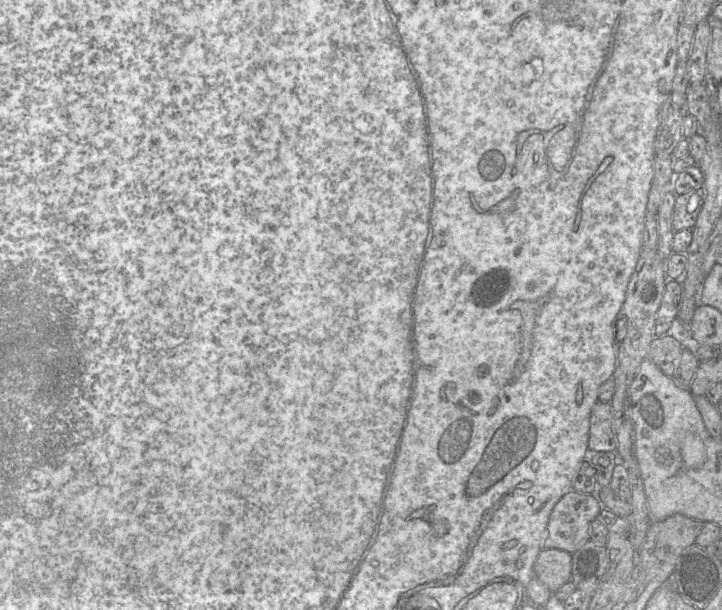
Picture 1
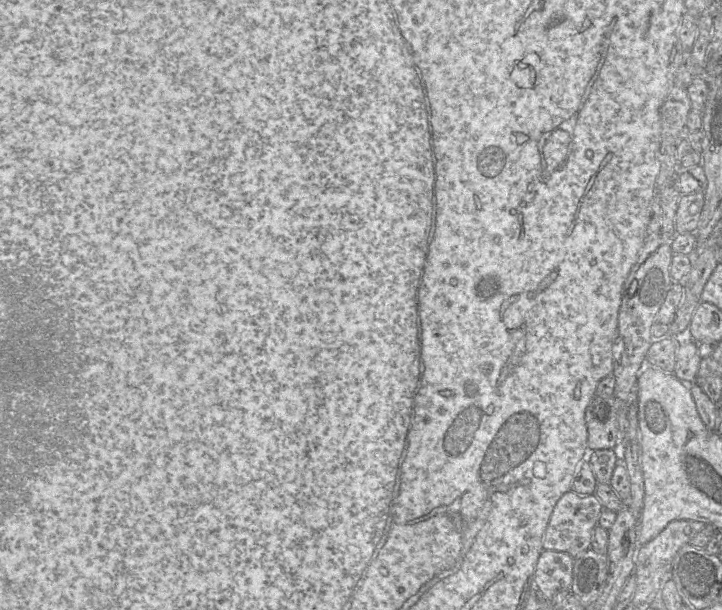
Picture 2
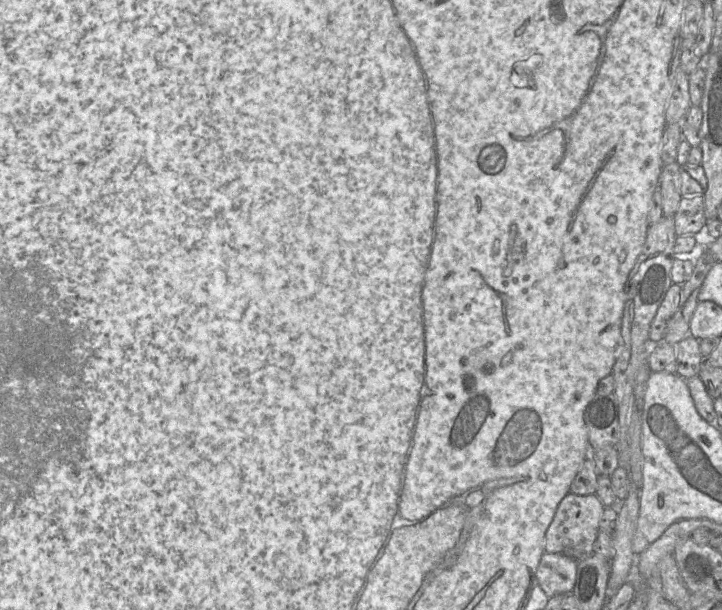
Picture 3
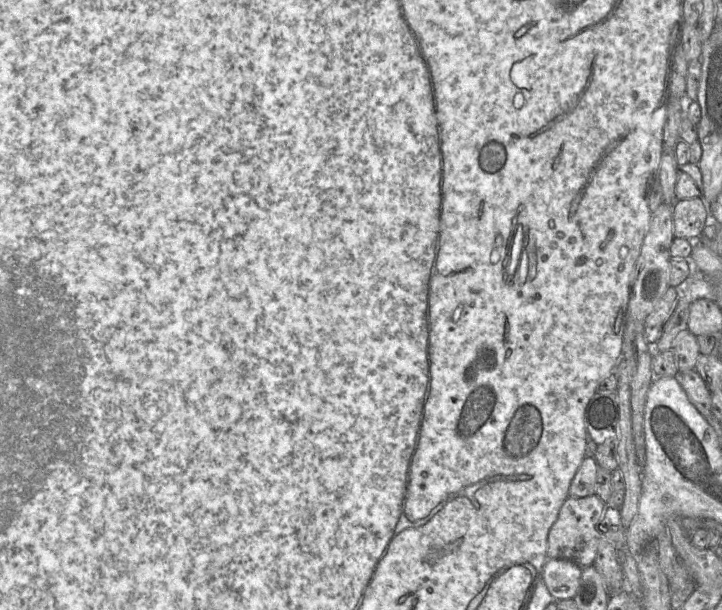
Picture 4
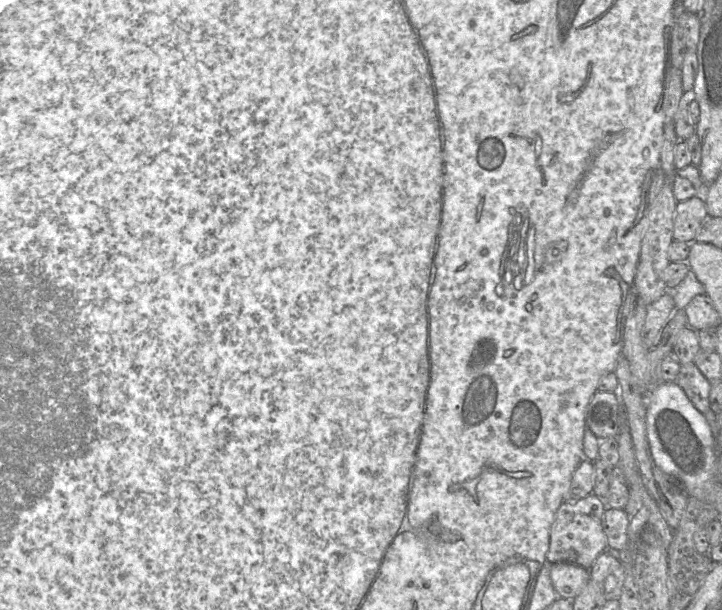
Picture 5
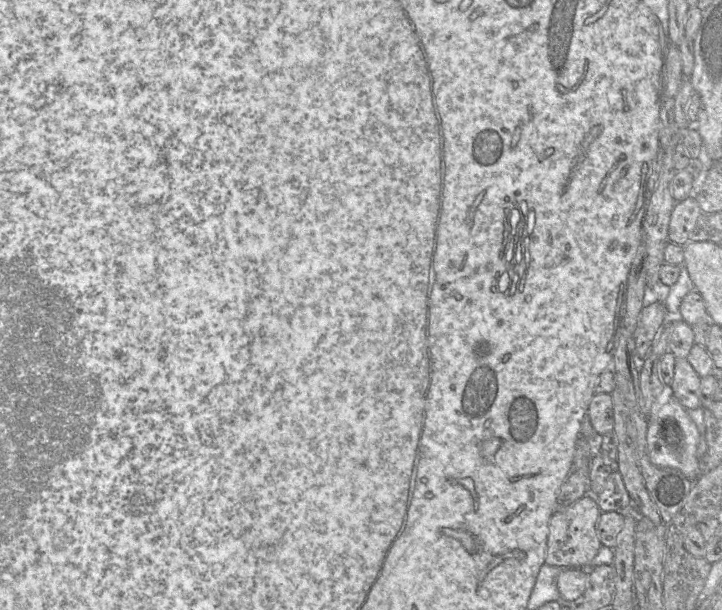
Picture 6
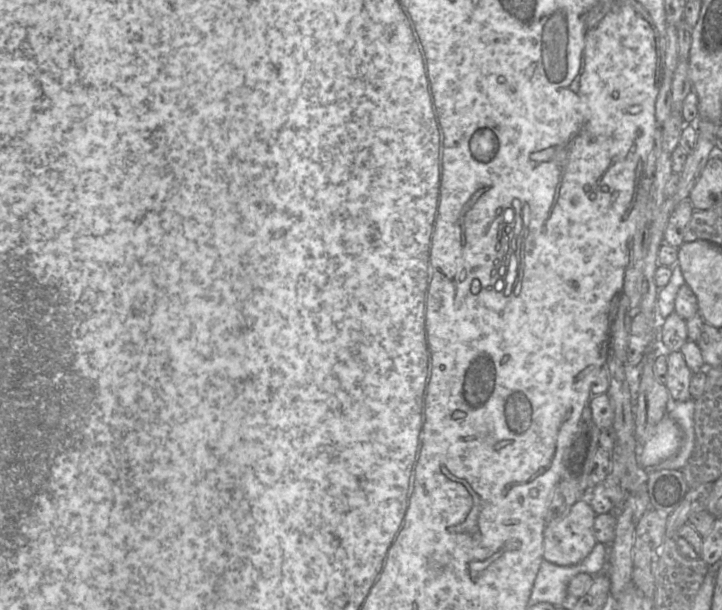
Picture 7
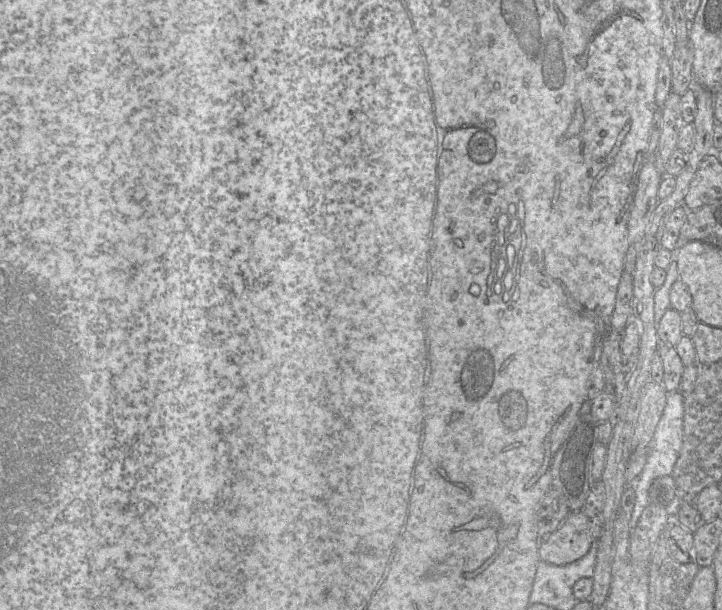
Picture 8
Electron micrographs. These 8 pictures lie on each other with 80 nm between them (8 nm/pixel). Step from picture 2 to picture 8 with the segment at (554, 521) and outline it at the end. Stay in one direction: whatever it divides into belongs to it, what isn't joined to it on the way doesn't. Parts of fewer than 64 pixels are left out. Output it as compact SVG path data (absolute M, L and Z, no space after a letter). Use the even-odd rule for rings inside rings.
M583 510L570 512L556 531L539 538L540 559L566 565L582 558L592 546L589 521Z

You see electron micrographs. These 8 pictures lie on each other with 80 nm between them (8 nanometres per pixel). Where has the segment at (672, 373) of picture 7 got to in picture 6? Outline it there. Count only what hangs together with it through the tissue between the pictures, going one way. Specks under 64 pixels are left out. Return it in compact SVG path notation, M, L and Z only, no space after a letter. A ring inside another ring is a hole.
M676 358L674 377L668 392L678 400L685 409L700 407L699 389L701 377L696 373L686 358Z

